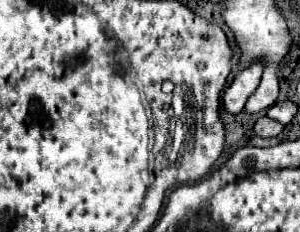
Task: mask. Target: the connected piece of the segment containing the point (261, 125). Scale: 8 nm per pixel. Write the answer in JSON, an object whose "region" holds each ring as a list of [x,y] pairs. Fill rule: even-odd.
{"region":[[[263,116],[263,118],[259,118],[259,120],[255,122],[253,130],[255,130],[255,134],[257,134],[257,136],[261,136],[261,138],[271,138],[271,136],[281,134],[283,126],[281,126],[279,122],[275,122],[275,120],[271,120],[271,118]]]}

